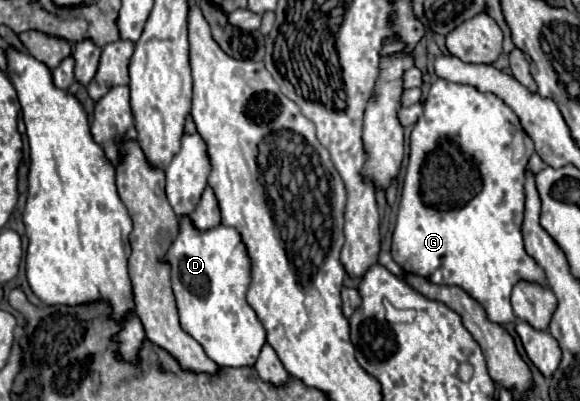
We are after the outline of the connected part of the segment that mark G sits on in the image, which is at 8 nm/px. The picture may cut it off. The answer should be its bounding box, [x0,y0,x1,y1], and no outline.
[391,80,547,324]

